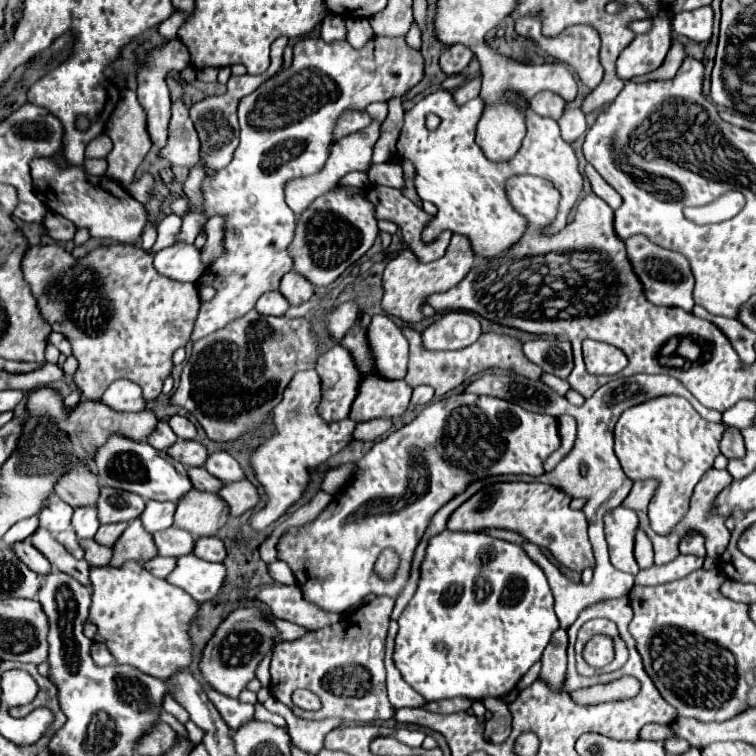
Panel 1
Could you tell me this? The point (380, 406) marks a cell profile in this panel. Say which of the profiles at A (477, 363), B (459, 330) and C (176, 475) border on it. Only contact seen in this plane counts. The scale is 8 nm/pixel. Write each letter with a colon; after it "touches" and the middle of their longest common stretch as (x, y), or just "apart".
A: touches (408, 384)
B: apart
C: apart

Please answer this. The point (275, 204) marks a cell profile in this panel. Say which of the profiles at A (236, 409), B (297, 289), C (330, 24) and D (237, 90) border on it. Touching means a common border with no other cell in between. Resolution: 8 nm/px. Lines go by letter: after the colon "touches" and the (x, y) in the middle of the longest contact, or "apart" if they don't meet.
A: touches (225, 325)
B: touches (281, 278)
C: touches (331, 41)
D: touches (238, 120)

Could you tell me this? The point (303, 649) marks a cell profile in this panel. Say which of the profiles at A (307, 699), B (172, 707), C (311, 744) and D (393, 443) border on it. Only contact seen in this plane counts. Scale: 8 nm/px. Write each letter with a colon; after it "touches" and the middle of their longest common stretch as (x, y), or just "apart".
A: touches (312, 693)
B: apart
C: touches (293, 711)
D: touches (352, 609)

